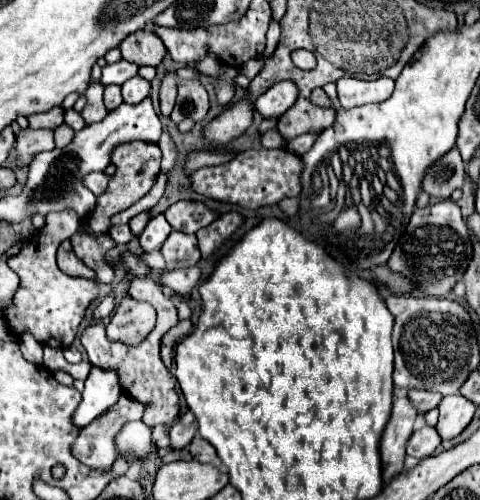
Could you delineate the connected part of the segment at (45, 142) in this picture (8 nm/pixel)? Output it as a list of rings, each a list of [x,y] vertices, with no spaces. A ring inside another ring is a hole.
[[[21,130],[17,136],[19,164],[29,164],[29,158],[37,152],[53,150],[53,130]]]

